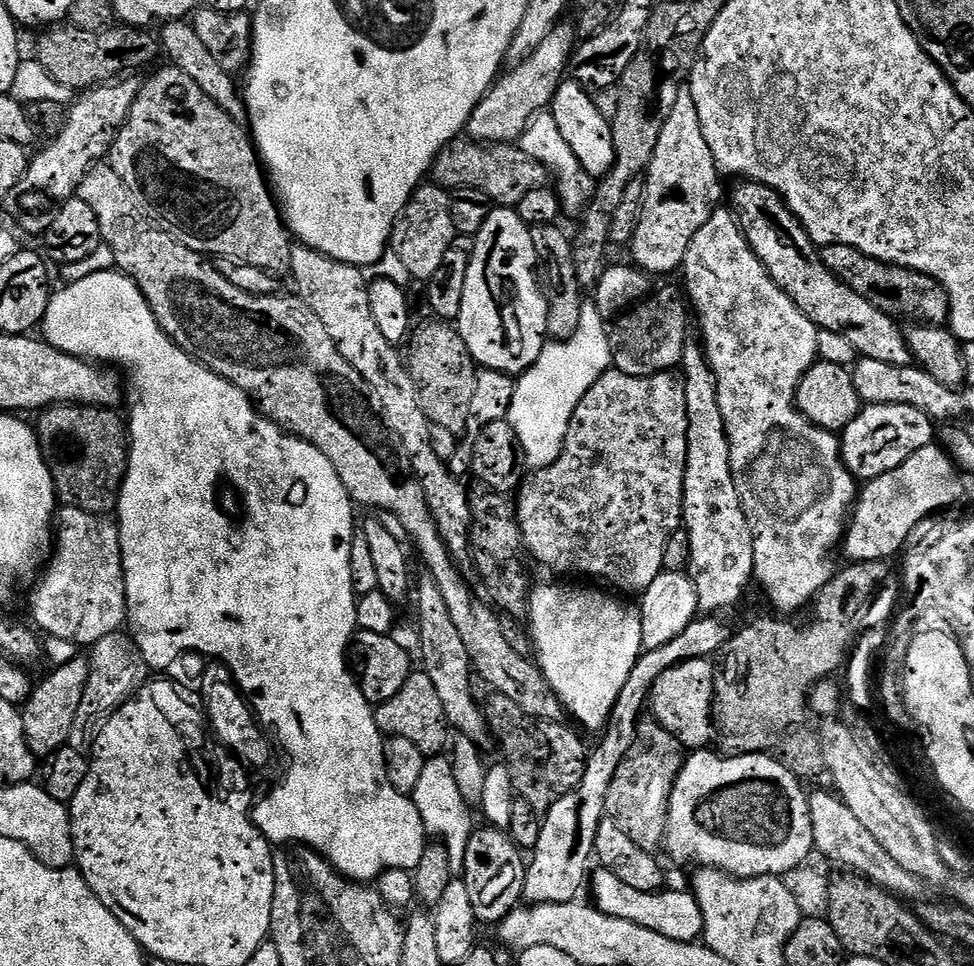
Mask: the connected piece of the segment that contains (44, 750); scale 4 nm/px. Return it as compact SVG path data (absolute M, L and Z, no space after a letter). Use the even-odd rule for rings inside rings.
M78 654L66 666L55 666L51 669L52 673L44 681L37 683L33 687L30 698L22 706L20 717L24 723L24 733L26 742L30 750L38 758L50 758L60 748L65 747L70 738L70 730L74 730L74 718L78 718L78 706L82 706L82 694L86 690L88 681L88 656Z

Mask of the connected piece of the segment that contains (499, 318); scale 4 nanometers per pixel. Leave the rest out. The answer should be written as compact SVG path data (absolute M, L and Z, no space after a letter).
M512 206L493 207L486 226L476 233L458 327L466 350L480 368L519 377L542 354L548 334L548 298L538 279L532 228Z

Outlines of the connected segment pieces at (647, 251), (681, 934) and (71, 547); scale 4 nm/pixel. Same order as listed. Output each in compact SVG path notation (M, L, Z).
M680 91L675 93L676 101L664 116L658 146L654 146L654 158L644 180L642 222L638 222L638 230L634 230L630 245L635 267L653 277L664 276L675 268L676 271L683 269L694 234L710 222L714 209L721 203L722 173L716 167L710 146L706 144L706 134L702 132L702 122L698 118L698 106L694 106L691 91Z
M597 867L590 876L590 892L592 888L591 899L595 907L601 912L614 918L622 918L626 922L634 922L638 926L646 926L646 930L654 930L658 934L666 934L666 938L674 938L674 942L686 942L687 944L699 941L704 935L704 919L702 910L693 907L692 911L692 928L684 928L684 915L690 908L690 896L687 891L668 892L661 890L658 892L643 892L634 890L634 886L626 886L622 878L612 874L610 870Z
M64 506L59 509L58 519L54 524L54 551L35 585L37 588L28 600L32 607L31 623L41 633L54 638L66 638L66 642L74 642L77 646L91 646L106 638L106 634L114 634L125 627L128 603L120 549L120 529L113 521L111 524L108 520L111 519L107 515L87 512L81 508Z

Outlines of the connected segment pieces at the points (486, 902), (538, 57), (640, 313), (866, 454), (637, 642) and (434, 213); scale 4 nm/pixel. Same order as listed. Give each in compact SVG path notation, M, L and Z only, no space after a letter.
M484 826L481 832L480 829L473 831L470 842L466 846L466 862L464 863L462 879L466 890L470 890L470 903L474 906L474 914L481 925L499 925L500 921L505 920L521 903L524 895L526 860L525 857L520 856L523 856L521 849L517 848L507 831L491 826Z
M567 22L557 24L555 30L542 38L538 50L531 52L525 60L512 67L514 69L505 71L497 79L482 102L478 102L474 114L470 114L466 132L471 139L491 145L516 144L519 141L521 134L528 129L528 123L551 105L554 94L566 79L570 57L578 43L577 29L573 25L572 28Z
M660 288L657 292L655 289L611 325L610 346L615 371L631 376L653 376L680 368L680 359L690 339L690 304L685 293L677 288Z
M869 404L840 436L840 458L857 481L867 482L902 466L910 454L937 439L938 428L922 410L905 404Z
M556 582L560 584L540 584L531 589L528 597L528 615L526 623L532 627L532 644L536 647L535 663L540 665L542 674L546 678L546 682L550 682L550 686L554 690L554 694L558 694L558 698L564 704L564 711L569 717L573 716L577 720L575 723L581 729L589 728L590 731L599 733L605 727L610 718L610 714L614 710L614 702L618 702L618 694L622 694L622 686L626 686L626 678L630 678L630 670L634 670L636 660L640 656L644 643L642 642L642 618L639 611L635 607L632 608L628 604L623 604L619 600L621 597L607 596L604 592L599 592L596 588L571 588L571 583Z
M435 182L425 183L417 188L410 203L404 207L404 212L396 219L396 225L392 231L390 252L396 255L396 260L420 282L426 282L437 272L438 266L442 266L442 258L446 258L446 250L450 250L450 242L457 236L454 218L452 217L452 198L445 189Z

